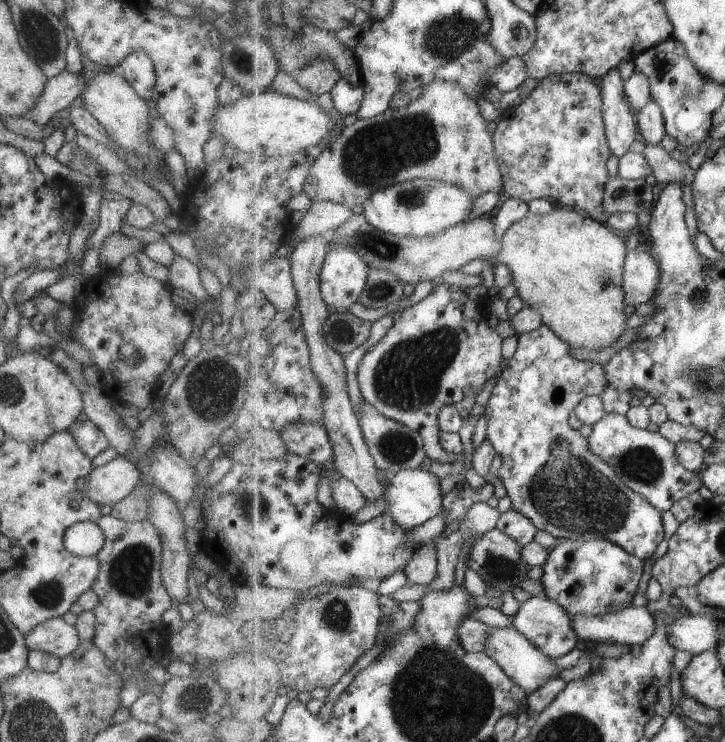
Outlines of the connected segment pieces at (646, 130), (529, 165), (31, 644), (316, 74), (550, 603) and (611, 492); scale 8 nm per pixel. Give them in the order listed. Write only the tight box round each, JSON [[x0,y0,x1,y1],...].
[[637,100,668,145],[494,74,613,222],[25,617,80,658],[297,58,342,95],[513,594,582,658],[487,324,666,561]]

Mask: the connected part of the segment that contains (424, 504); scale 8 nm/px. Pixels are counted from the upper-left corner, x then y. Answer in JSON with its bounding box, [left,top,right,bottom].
[388,466,445,528]

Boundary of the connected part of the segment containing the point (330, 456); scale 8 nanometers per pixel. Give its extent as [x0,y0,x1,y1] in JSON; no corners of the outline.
[281,422,336,464]

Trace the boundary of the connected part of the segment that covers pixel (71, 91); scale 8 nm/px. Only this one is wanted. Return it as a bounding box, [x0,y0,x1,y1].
[25,71,86,127]

